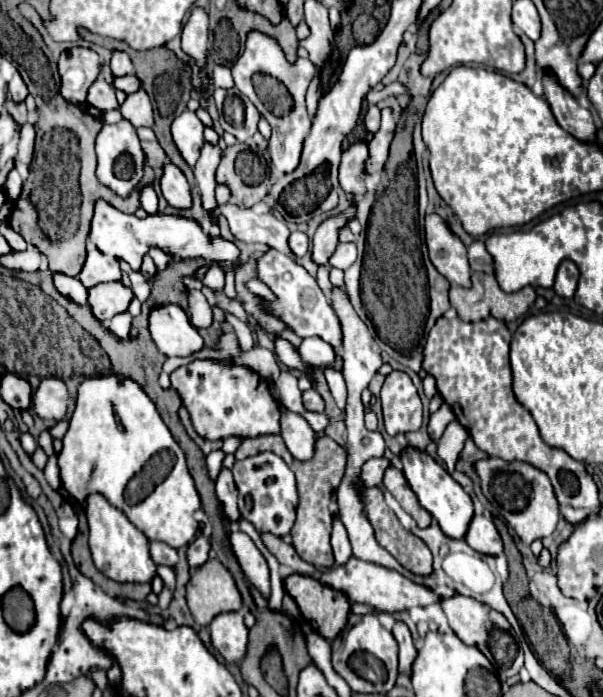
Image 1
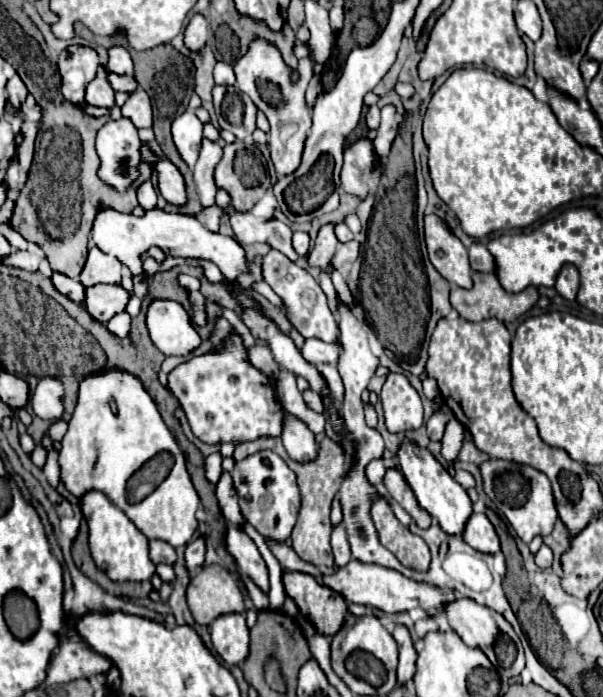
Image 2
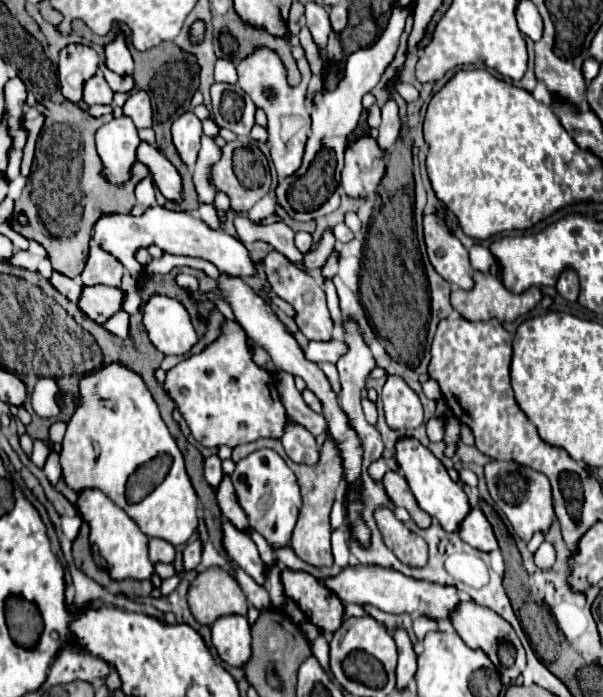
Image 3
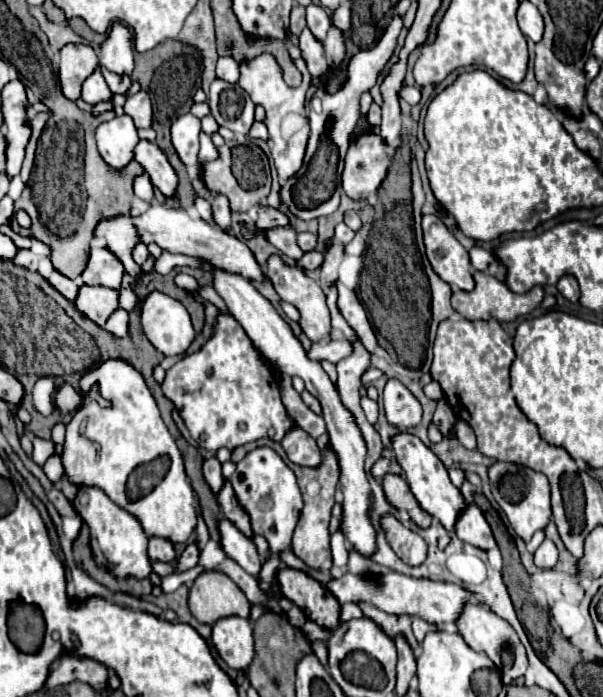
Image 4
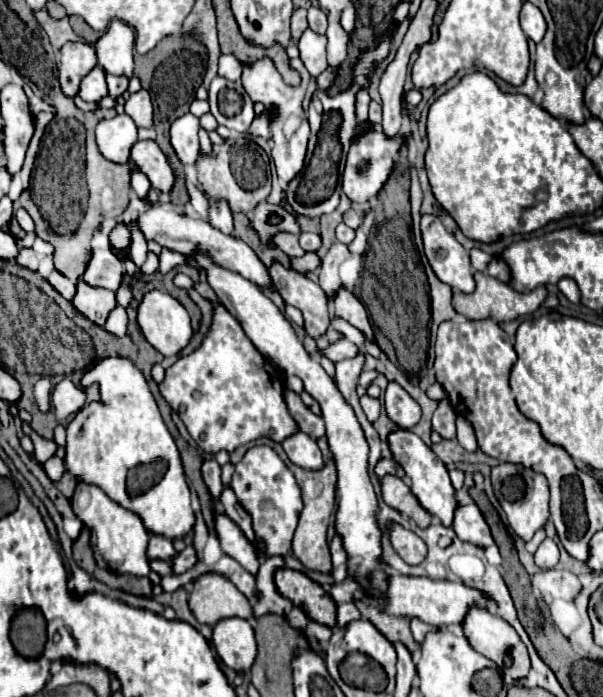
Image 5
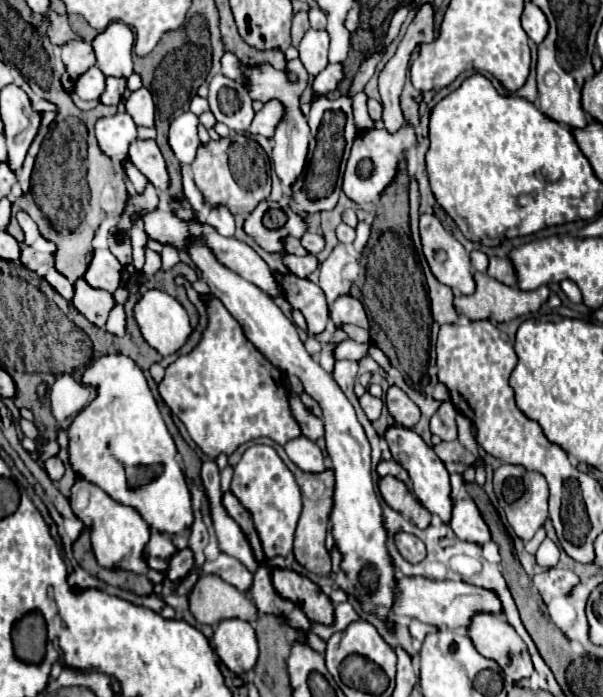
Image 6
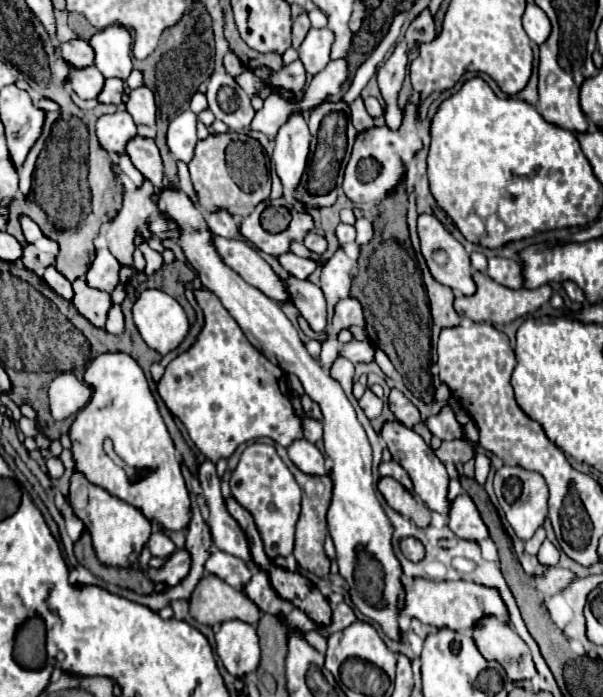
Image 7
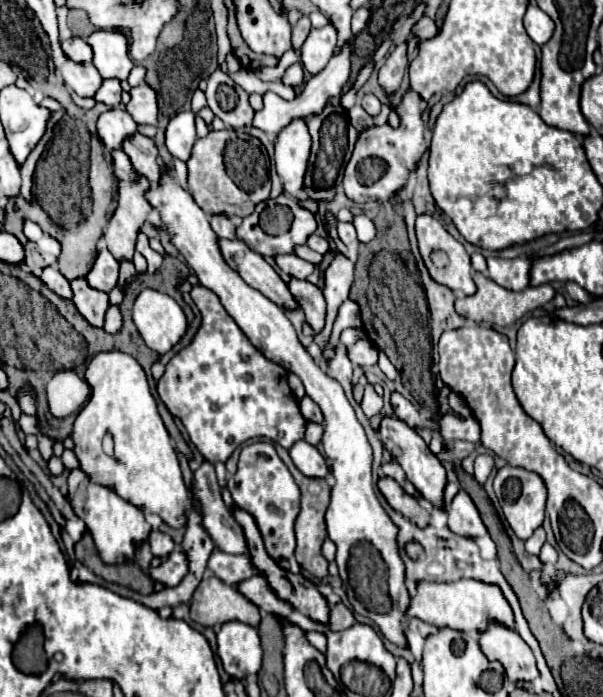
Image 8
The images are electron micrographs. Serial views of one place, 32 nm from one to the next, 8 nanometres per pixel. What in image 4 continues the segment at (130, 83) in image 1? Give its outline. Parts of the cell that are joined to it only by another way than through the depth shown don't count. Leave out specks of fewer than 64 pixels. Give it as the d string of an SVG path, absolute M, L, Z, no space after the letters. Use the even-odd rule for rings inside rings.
M102 70L104 72L104 78L106 78L106 82L108 82L108 88L110 88L110 92L112 92L112 96L114 94L126 94L128 92L128 88L130 88L130 76L118 76L118 74L112 74L112 72L108 72L108 70Z

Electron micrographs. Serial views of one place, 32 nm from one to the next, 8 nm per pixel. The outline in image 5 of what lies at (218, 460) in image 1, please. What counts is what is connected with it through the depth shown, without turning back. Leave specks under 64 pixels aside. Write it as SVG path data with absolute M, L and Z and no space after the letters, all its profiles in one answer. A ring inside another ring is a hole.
M206 460L202 464L202 478L208 486L208 492L214 502L218 502L220 492L222 492L222 482L220 482L220 466L216 460Z

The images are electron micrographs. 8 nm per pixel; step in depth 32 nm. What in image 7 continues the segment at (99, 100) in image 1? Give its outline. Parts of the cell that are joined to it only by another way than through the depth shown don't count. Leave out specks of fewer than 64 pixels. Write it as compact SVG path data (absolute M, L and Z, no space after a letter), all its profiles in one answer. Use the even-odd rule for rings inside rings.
M66 66L66 84L84 100L88 98L96 98L98 92L102 90L104 86L104 76L94 68L94 66L88 66L88 68L80 68L80 72L72 72L72 68Z

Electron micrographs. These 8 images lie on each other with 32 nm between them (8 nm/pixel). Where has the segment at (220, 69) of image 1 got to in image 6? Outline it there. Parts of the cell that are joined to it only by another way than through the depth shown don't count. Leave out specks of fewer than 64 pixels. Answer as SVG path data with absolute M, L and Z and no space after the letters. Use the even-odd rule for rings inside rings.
M226 52L226 54L222 56L222 72L224 72L228 78L232 78L232 80L238 80L238 78L244 74L240 60L238 60L232 52Z

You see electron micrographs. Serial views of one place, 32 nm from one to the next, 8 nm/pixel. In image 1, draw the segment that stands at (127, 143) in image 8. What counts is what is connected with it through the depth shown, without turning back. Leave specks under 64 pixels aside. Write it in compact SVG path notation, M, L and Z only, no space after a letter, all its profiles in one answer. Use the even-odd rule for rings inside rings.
M166 160L162 164L160 188L170 206L174 206L174 208L190 208L192 206L188 182L186 182L184 174L180 172L180 168L176 168L170 160Z

